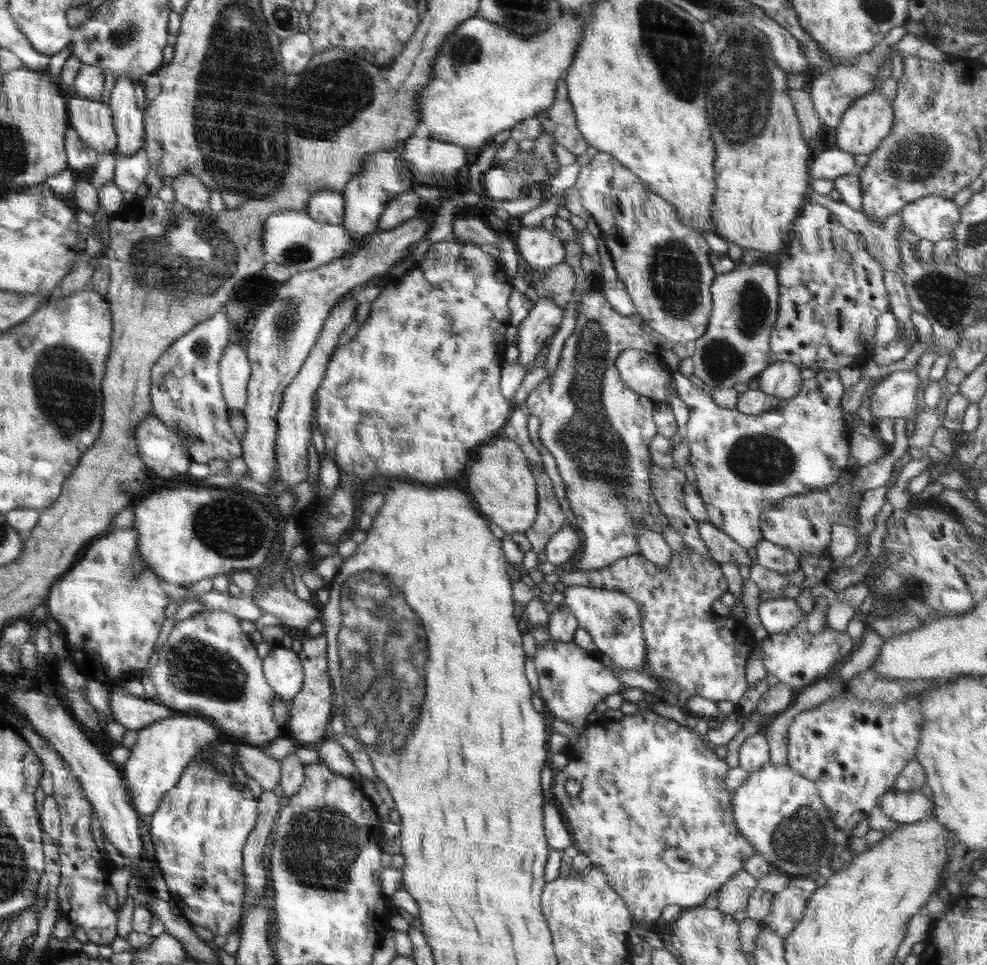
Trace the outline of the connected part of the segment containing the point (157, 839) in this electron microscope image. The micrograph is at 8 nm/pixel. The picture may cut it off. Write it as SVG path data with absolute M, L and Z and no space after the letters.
M198 757L184 769L184 772L181 772L178 784L164 794L157 811L151 815L152 821L150 822L151 825L148 830L151 834L151 839L153 842L155 860L157 861L157 865L159 866L163 879L165 880L168 890L170 891L170 899L176 903L180 915L185 920L188 920L188 922L191 924L210 930L210 932L217 937L226 937L230 935L230 933L236 931L236 924L238 924L238 921L240 921L243 896L245 895L246 890L242 864L242 849L244 848L245 840L248 840L249 832L252 832L252 829L256 828L256 796L252 794L252 791L250 791L247 785L239 783L235 779L234 775L230 773L230 771L228 771L226 775L220 775L220 773L217 773L214 770L212 761L206 761L206 757Z

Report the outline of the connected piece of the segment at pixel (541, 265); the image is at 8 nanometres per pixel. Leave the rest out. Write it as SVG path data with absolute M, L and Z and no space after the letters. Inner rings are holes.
M545 227L519 230L516 250L523 256L527 270L546 272L551 266L559 265L565 257L565 248L560 233Z

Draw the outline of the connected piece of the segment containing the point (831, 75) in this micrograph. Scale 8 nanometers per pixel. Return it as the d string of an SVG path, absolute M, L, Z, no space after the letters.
M840 65L815 74L807 90L821 124L836 128L844 111L874 90L874 80L871 74Z

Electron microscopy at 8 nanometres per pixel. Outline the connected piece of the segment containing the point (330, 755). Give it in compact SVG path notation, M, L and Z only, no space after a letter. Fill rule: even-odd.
M326 738L318 748L318 762L348 779L361 780L362 776L353 763L349 752L336 739Z

